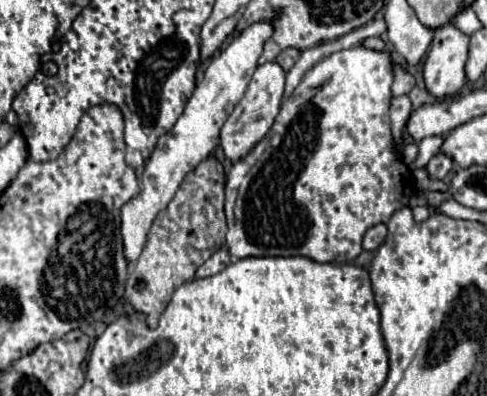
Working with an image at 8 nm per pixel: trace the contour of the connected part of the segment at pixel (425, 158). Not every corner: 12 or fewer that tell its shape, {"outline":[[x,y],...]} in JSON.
{"outline":[[426,137],[418,143],[412,169],[424,167],[442,147],[444,137]]}

